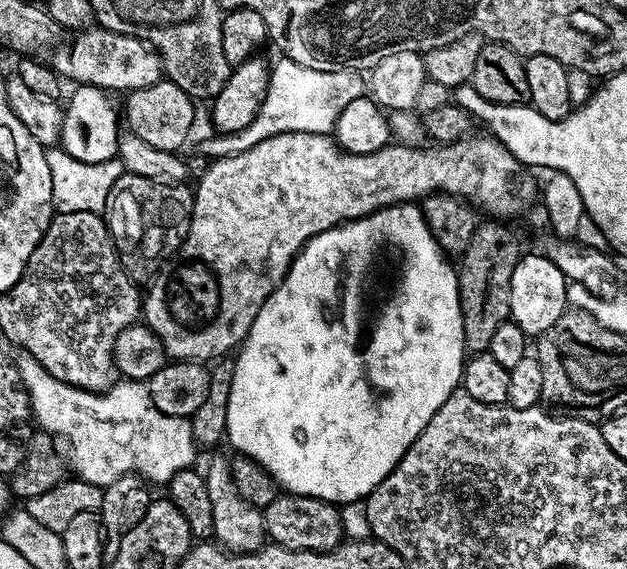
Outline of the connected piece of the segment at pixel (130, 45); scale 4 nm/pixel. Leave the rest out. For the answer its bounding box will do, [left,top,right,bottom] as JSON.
[50,25,160,93]

